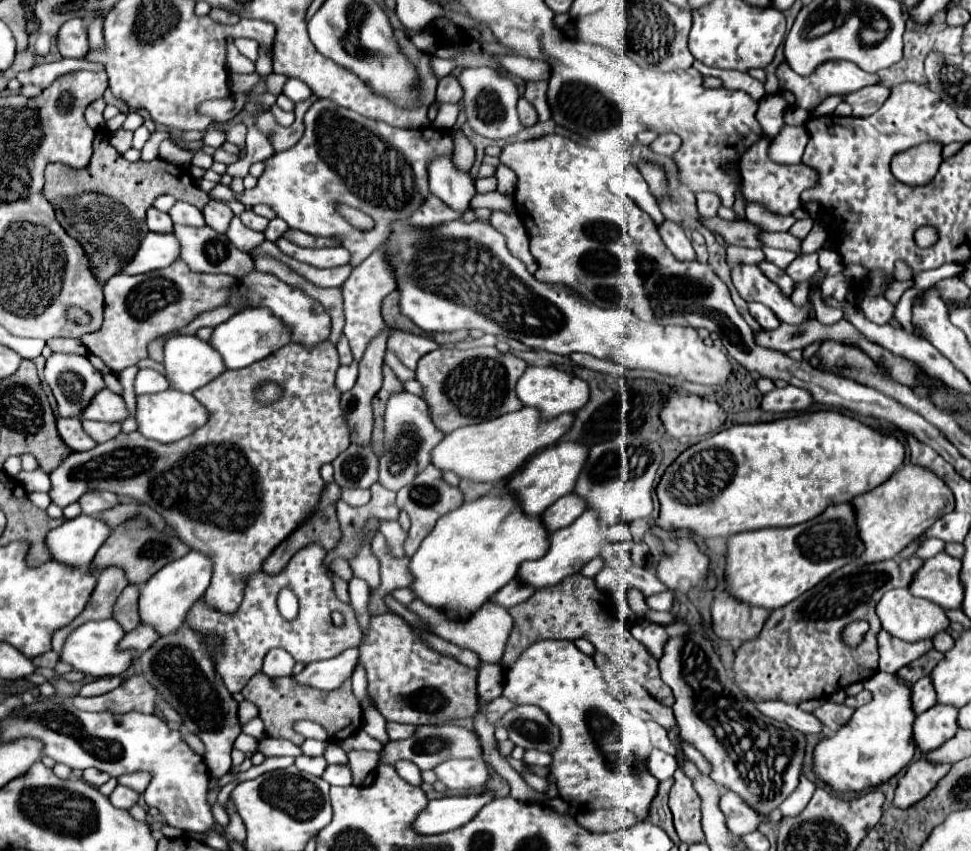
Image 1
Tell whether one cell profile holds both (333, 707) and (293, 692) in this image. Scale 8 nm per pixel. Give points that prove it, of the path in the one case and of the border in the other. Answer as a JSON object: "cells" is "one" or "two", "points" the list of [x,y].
{"cells":"one","points":[[313,705]]}

